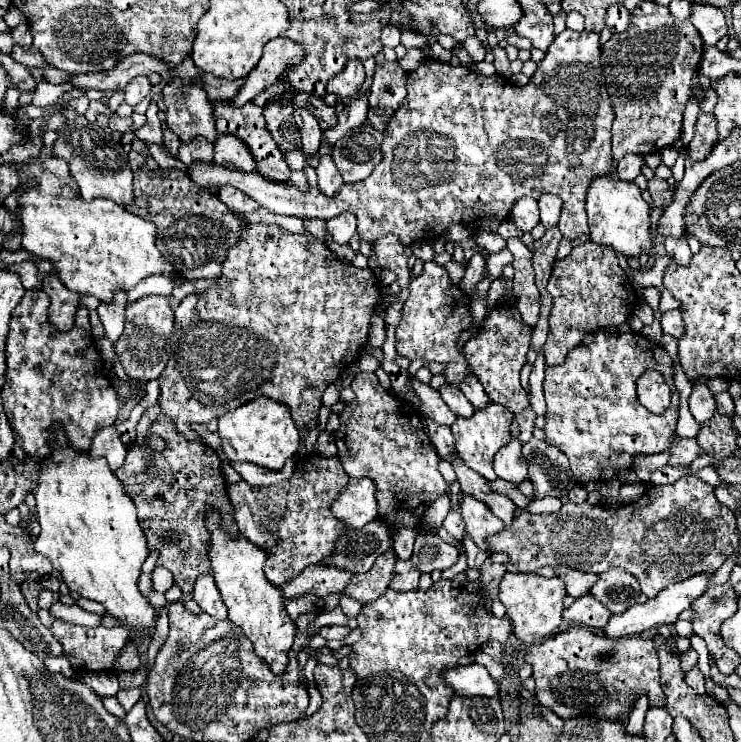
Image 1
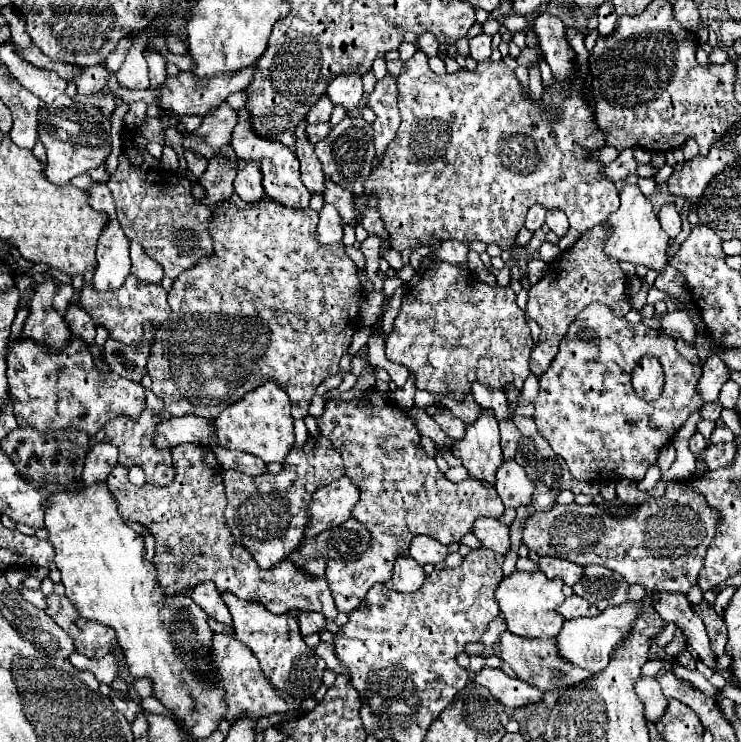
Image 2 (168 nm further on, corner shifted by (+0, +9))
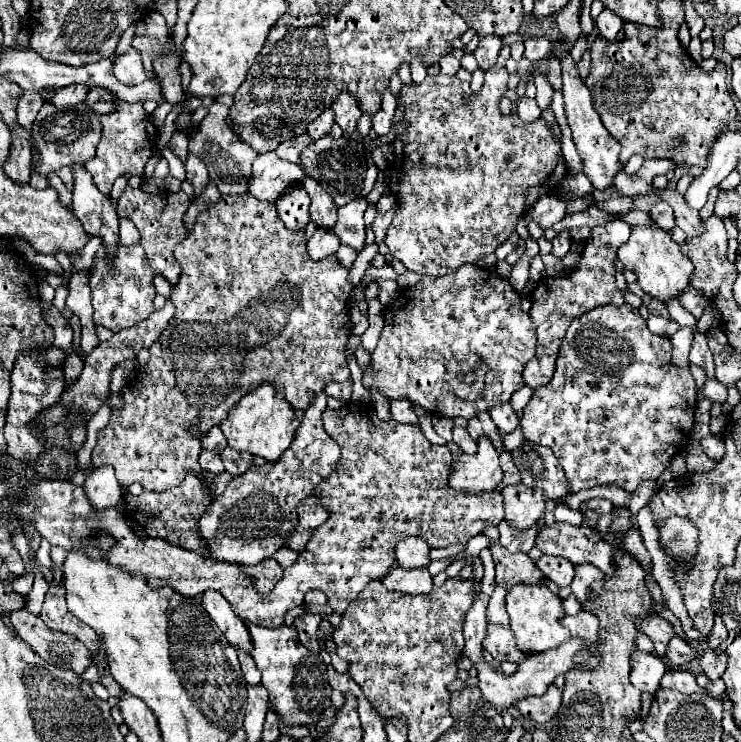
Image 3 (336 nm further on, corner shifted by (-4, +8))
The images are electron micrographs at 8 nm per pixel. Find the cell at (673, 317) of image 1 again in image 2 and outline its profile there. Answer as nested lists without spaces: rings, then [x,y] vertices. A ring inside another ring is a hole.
[[[671,311],[665,313],[661,319],[661,329],[671,335],[673,339],[683,339],[687,345],[695,345],[697,339],[697,329],[693,325],[693,321],[689,319],[689,315],[685,311]]]

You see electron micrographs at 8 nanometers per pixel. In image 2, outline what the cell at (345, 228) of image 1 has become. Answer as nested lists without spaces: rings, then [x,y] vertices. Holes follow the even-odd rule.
[[[323,205],[319,211],[319,223],[317,223],[317,241],[321,245],[337,245],[343,237],[341,219],[337,217],[337,211],[333,205]]]

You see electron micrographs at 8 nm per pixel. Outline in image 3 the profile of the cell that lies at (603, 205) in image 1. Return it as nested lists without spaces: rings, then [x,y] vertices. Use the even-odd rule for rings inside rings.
[[[655,222],[647,226],[633,226],[631,238],[625,246],[617,250],[617,258],[627,270],[637,274],[639,286],[659,302],[665,302],[667,298],[677,298],[689,286],[689,276],[693,272],[693,264],[681,252],[679,244],[675,244],[671,240],[671,234],[661,230]]]

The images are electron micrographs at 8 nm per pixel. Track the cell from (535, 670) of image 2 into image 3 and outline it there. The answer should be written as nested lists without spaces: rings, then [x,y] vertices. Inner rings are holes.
[[[487,624],[487,636],[483,640],[483,648],[489,650],[497,662],[507,660],[513,664],[521,664],[525,658],[529,658],[529,654],[517,648],[511,630],[503,626]]]

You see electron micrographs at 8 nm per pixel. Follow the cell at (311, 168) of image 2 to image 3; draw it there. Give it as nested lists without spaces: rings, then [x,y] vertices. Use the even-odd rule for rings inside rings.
[[[307,174],[303,178],[303,188],[311,198],[311,220],[319,228],[333,228],[337,218],[337,204],[333,202],[333,196]]]

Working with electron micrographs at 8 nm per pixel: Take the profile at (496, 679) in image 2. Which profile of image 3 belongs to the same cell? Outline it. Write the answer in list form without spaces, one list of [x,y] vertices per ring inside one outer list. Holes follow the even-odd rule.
[[[549,686],[549,690],[543,696],[533,696],[533,698],[521,698],[513,710],[523,716],[525,720],[533,720],[537,724],[547,722],[557,714],[561,706],[561,692],[555,686]]]

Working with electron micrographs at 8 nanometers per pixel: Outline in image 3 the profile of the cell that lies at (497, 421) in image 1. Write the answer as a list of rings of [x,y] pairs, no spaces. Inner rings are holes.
[[[489,438],[477,440],[477,454],[461,454],[455,458],[455,470],[449,478],[449,484],[455,490],[467,492],[485,492],[495,490],[503,478],[503,470],[499,466],[499,454],[489,442]]]

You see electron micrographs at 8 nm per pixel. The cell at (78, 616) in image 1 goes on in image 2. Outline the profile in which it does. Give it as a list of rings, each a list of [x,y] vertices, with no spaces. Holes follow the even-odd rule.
[[[19,589],[19,593],[21,593],[21,597],[25,599],[25,601],[29,601],[31,605],[35,605],[37,609],[43,609],[45,607],[45,595],[41,593],[41,591],[31,591],[31,589]]]

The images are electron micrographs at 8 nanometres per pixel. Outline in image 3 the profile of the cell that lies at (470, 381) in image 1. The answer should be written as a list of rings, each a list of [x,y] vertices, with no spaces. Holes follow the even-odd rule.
[[[509,402],[495,406],[493,410],[489,410],[489,414],[501,432],[513,432],[519,426],[519,418],[517,418],[517,414]]]

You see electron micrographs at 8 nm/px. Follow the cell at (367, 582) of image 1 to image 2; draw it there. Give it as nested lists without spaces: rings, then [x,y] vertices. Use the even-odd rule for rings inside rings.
[[[369,391],[353,401],[329,399],[325,401],[323,415],[315,421],[319,431],[343,455],[345,475],[359,489],[359,503],[351,511],[353,519],[371,533],[369,547],[359,557],[349,561],[327,559],[325,579],[339,613],[351,613],[375,583],[389,581],[397,551],[409,549],[413,537],[429,535],[449,545],[461,541],[471,531],[475,519],[499,519],[505,511],[493,485],[471,477],[463,483],[447,481],[437,463],[423,451],[415,423],[403,409],[385,401],[377,391]]]

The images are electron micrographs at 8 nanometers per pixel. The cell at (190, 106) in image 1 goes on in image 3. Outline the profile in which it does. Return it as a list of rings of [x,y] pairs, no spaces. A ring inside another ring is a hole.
[[[213,102],[209,106],[209,114],[191,134],[189,150],[203,160],[203,164],[209,170],[209,178],[217,184],[221,194],[243,194],[247,192],[247,182],[251,178],[251,162],[255,160],[257,152],[247,142],[241,142],[241,138],[237,138],[227,118],[229,118],[229,108],[225,108],[219,102]]]

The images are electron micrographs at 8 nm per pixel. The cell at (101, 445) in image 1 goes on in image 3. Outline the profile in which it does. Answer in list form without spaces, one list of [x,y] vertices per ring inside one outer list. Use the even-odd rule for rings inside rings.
[[[111,466],[91,468],[91,472],[85,478],[83,488],[89,496],[89,502],[97,510],[117,506],[117,502],[121,500],[121,486],[119,486],[119,482],[115,478],[115,470]]]

